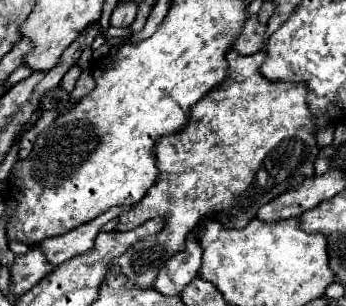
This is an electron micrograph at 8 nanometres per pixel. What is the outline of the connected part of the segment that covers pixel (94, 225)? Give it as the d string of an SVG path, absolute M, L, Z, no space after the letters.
M113 207L113 209L109 209L107 213L99 215L97 219L93 219L93 221L89 221L89 223L85 223L85 225L79 225L77 229L69 231L67 235L45 239L43 243L39 243L39 247L41 247L41 251L47 255L47 261L49 261L53 267L57 267L57 265L61 265L61 263L67 261L67 259L71 259L71 257L75 257L75 255L79 255L79 253L89 251L89 249L93 247L93 241L95 241L97 233L101 231L101 227L103 227L107 221L119 217L119 215L125 213L125 211L129 211L129 207Z

